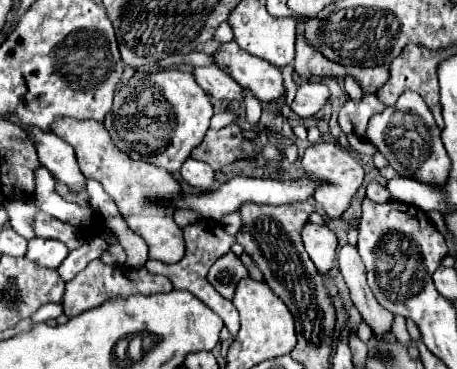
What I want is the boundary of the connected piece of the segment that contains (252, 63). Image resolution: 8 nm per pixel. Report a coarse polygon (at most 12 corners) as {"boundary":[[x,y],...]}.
{"boundary":[[235,42],[213,56],[261,102],[285,96],[281,68]]}

